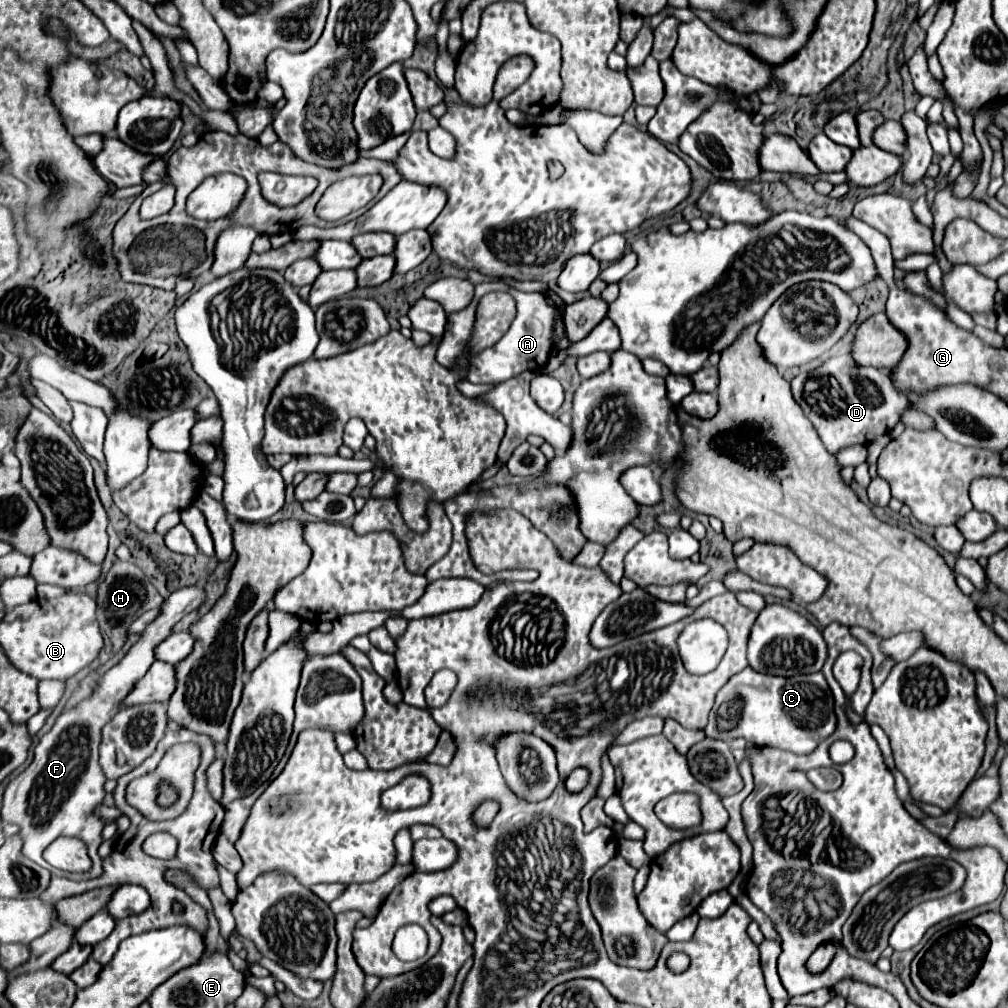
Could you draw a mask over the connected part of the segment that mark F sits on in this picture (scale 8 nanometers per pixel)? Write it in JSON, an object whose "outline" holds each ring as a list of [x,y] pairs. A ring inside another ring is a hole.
{"outline":[[[186,585],[174,591],[164,605],[160,607],[160,615],[146,627],[140,639],[130,647],[126,657],[114,665],[98,683],[90,699],[84,699],[74,709],[62,713],[50,733],[46,733],[34,749],[32,763],[16,775],[6,791],[4,791],[4,805],[2,805],[2,819],[4,823],[18,823],[20,837],[24,841],[22,853],[32,859],[34,863],[46,867],[52,875],[74,879],[74,881],[88,881],[102,875],[102,857],[98,855],[98,845],[102,843],[100,831],[104,821],[94,815],[94,807],[98,801],[104,799],[104,773],[98,765],[98,745],[100,745],[100,729],[108,723],[110,713],[120,709],[120,699],[124,699],[134,683],[150,669],[154,659],[154,647],[164,641],[170,633],[174,623],[178,623],[184,615],[198,611],[206,601],[206,591],[202,585]],[[56,809],[54,813],[50,813]],[[68,835],[78,837],[88,845],[88,855],[92,859],[92,869],[88,873],[68,873],[50,867],[42,859],[44,847],[48,847],[54,839]]]}

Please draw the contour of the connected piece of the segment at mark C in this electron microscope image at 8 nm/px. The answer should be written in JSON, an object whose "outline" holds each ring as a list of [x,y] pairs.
{"outline":[[[746,667],[716,693],[704,731],[710,739],[730,741],[744,737],[748,743],[760,747],[778,747],[796,755],[806,755],[812,753],[828,735],[832,735],[834,729],[834,699],[820,671],[812,675],[774,677]]]}

